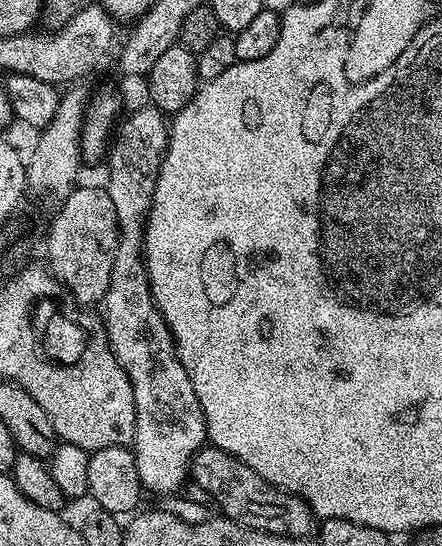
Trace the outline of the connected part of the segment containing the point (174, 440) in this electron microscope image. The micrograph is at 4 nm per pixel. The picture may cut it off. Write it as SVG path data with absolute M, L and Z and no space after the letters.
M144 104L144 107L134 111L124 120L125 118L117 127L106 158L106 163L108 162L106 189L116 209L118 245L116 258L112 262L112 274L108 278L108 290L105 298L100 302L100 315L102 323L106 325L106 333L112 350L132 382L132 394L136 402L136 434L132 451L136 458L136 470L140 474L140 482L147 493L172 492L168 494L174 494L178 492L177 488L188 480L194 455L207 443L208 437L204 410L196 398L196 390L192 390L188 370L184 370L182 359L178 357L174 335L171 334L170 327L166 325L166 320L154 301L144 259L146 220L151 202L154 200L159 166L166 155L169 123L165 113L150 104Z

